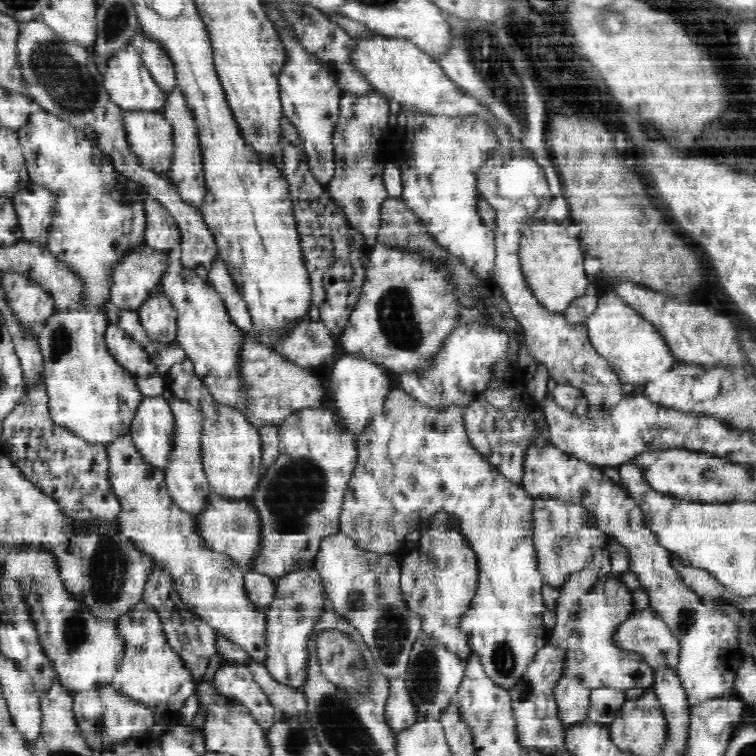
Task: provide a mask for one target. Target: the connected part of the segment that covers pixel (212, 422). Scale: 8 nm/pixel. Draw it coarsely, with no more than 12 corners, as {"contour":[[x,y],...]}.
{"contour":[[187,358],[165,390],[201,419],[203,470],[226,499],[249,498],[262,477],[261,435],[220,403]]}

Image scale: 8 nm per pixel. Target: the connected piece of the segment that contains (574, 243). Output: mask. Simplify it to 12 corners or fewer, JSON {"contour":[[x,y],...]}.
{"contour":[[544,221],[525,232],[520,263],[548,310],[593,284],[578,240]]}

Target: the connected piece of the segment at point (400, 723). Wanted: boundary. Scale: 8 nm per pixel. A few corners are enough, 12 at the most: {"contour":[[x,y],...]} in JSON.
{"contour":[[404,677],[389,681],[383,715],[397,734],[416,722]]}

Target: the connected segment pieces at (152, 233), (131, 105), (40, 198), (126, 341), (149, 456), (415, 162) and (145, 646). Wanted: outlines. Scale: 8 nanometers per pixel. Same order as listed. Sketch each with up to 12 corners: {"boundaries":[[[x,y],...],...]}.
{"boundaries":[[[147,199],[146,244],[167,252],[182,233],[168,208]],[[132,39],[105,60],[103,85],[124,111],[166,98]],[[30,183],[12,199],[23,238],[45,246],[54,193]],[[118,323],[106,332],[112,355],[137,377],[156,373],[147,348]],[[145,397],[129,431],[146,464],[164,471],[177,450],[168,399]],[[403,107],[401,199],[478,278],[495,274],[475,209],[495,148],[474,119]],[[120,616],[123,653],[110,686],[177,713],[195,694],[158,616]]]}

